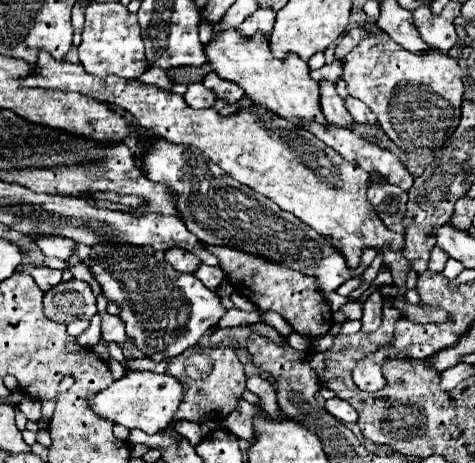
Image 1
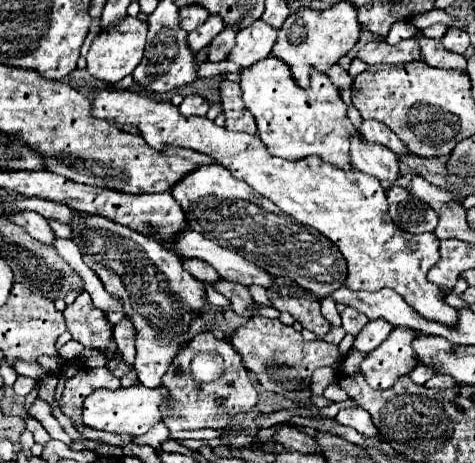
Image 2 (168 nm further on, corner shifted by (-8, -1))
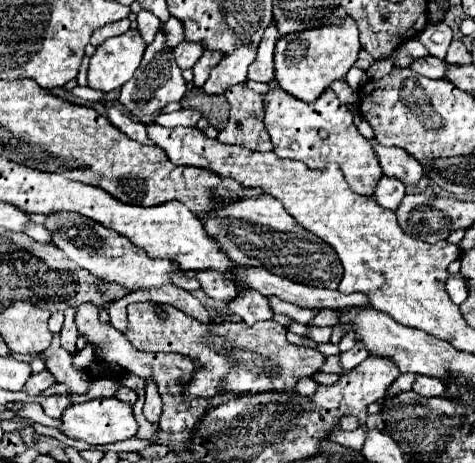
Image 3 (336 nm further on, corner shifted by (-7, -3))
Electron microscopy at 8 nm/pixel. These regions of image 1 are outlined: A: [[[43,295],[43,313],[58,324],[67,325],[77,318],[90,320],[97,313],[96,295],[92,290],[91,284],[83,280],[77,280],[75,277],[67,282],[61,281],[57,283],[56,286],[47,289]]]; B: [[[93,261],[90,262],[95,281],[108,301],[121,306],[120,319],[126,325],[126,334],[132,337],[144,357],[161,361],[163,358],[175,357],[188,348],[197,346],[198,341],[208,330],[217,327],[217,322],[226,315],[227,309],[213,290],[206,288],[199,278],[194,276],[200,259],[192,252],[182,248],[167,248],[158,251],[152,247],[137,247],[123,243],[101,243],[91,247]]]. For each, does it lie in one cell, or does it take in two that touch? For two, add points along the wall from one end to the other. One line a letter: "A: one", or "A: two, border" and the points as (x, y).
A: one
B: two, border (163, 251), (163, 257), (177, 270), (193, 273)

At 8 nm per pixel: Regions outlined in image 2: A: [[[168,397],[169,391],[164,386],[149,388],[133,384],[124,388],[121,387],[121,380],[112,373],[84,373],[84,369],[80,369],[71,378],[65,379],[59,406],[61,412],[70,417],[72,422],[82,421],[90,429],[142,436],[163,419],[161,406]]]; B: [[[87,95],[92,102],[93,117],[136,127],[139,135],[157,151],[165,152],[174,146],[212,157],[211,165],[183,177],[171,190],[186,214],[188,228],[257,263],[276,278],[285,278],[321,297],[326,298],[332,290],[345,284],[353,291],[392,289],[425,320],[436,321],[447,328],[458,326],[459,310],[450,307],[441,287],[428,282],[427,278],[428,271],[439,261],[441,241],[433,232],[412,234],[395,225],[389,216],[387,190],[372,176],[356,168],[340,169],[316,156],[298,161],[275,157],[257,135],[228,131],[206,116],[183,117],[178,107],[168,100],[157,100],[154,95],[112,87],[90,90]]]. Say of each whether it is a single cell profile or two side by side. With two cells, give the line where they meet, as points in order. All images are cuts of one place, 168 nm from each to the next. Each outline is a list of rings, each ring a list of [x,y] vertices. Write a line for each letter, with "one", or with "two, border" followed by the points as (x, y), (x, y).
A: two, border (120, 387), (114, 389), (96, 388), (82, 402), (81, 420)
B: two, border (213, 160), (285, 213), (325, 235), (345, 260), (345, 283)

